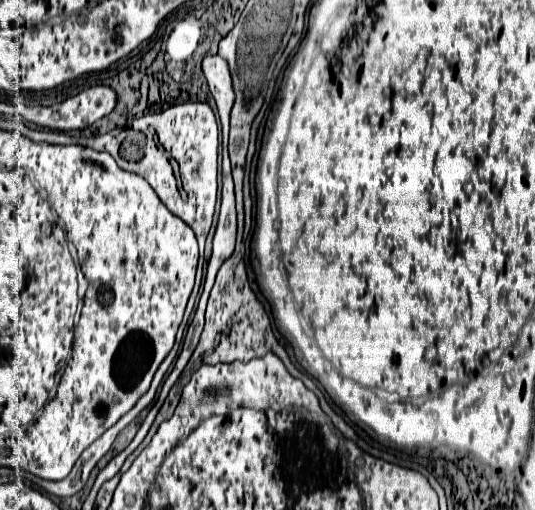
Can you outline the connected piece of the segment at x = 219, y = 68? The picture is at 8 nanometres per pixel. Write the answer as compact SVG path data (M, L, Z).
M218 55L204 57L202 73L204 73L208 87L210 87L210 93L218 105L220 121L226 123L230 109L232 109L232 103L234 103L234 91L232 91L232 79L230 79L228 63Z

